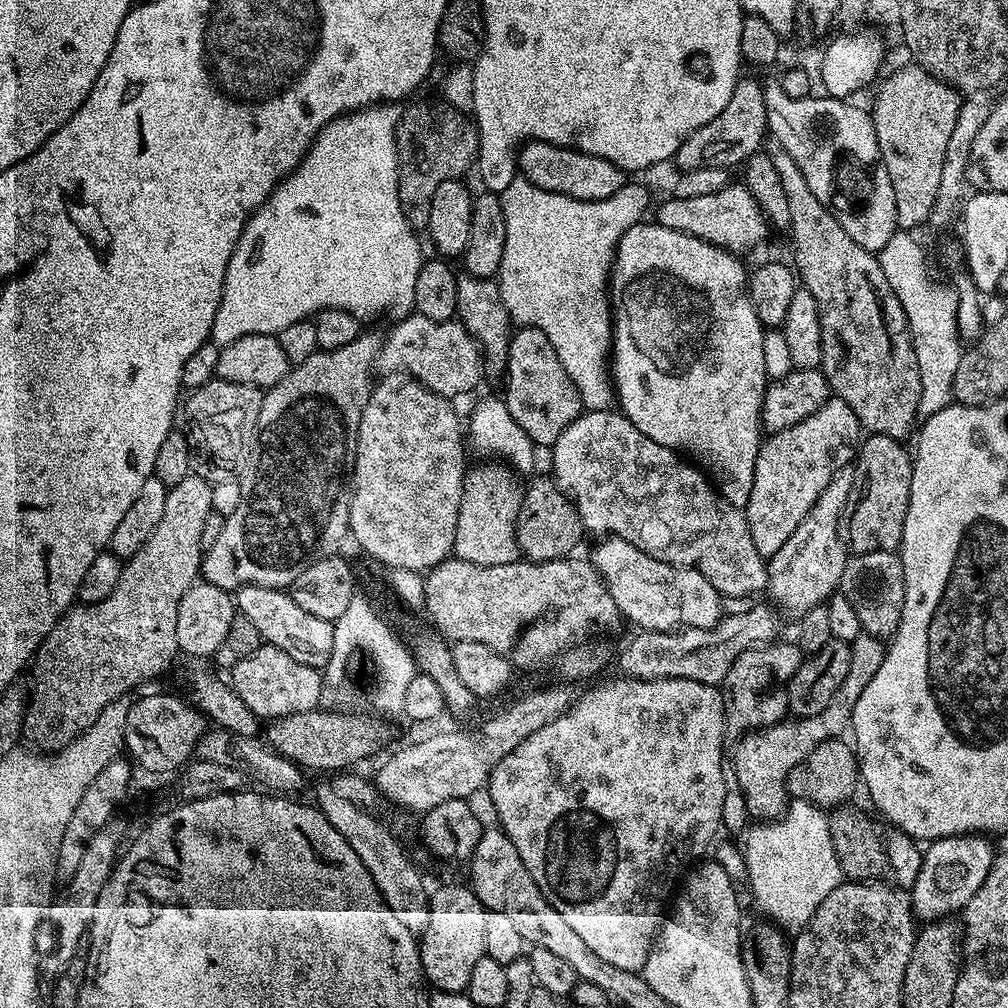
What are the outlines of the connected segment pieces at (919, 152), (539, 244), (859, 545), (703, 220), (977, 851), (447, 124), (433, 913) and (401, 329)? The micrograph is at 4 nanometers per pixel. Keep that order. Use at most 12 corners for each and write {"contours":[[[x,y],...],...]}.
{"contours":[[[925,68],[872,100],[896,226],[928,224],[961,93]],[[648,192],[499,193],[498,283],[587,411],[611,409],[612,262]],[[861,439],[840,515],[852,554],[896,552],[913,453]],[[740,182],[672,196],[654,220],[737,254],[770,233]],[[987,835],[943,836],[923,849],[910,889],[920,922],[959,913],[986,882]],[[443,98],[411,104],[396,127],[398,198],[413,229],[434,190],[467,177],[480,135]],[[471,887],[431,893],[424,977],[464,992],[487,953],[489,910]],[[459,319],[395,321],[378,368],[457,398],[485,379]]]}

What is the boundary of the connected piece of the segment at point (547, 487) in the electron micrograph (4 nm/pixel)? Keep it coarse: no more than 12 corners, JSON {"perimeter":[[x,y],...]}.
{"perimeter":[[555,479],[523,489],[516,523],[521,557],[571,557],[586,536]]}

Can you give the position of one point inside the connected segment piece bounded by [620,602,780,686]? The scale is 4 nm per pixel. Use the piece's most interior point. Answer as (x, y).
(705, 655)

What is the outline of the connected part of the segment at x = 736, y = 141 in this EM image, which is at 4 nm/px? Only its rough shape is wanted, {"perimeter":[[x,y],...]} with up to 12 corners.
{"perimeter":[[737,80],[718,118],[678,146],[681,173],[732,170],[768,135],[764,85]]}

